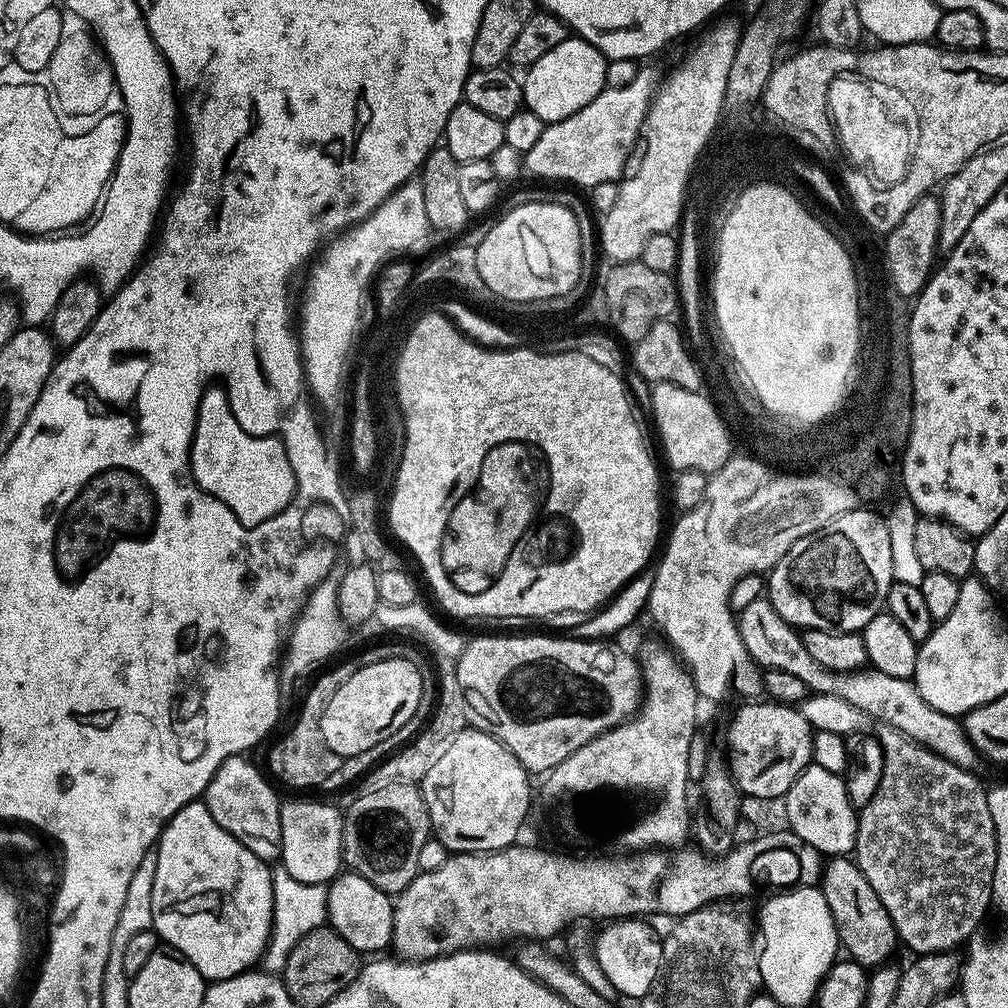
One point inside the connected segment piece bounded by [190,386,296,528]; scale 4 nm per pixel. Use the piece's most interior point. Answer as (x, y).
(251, 475)

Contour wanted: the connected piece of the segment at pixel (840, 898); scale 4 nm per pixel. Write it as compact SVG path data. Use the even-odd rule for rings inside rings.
M848 856L831 857L823 865L822 891L838 930L841 949L869 970L889 963L893 959L892 951L898 948L896 927L894 922L890 922L890 914L886 914L886 906L882 906L882 898L874 894L874 886L866 882L855 859Z

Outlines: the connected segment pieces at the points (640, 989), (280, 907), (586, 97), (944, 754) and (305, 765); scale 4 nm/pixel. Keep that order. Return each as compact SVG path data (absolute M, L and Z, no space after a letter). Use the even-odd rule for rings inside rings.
M617 918L605 923L601 927L604 929L594 936L596 961L598 966L602 966L604 979L624 996L645 996L660 972L664 945L661 937L656 937L655 930L648 924L651 923L640 918Z
M276 866L272 868L272 889L274 890L272 933L268 939L267 946L264 947L262 968L263 971L266 972L280 974L284 971L286 960L290 958L290 950L294 950L294 946L298 946L298 942L302 938L306 938L306 934L310 934L310 930L325 927L328 918L328 889L323 884L298 882L298 878L290 878L290 874L285 868L283 868L283 866Z
M569 38L558 42L554 50L542 54L538 62L534 62L523 73L524 108L538 114L545 125L557 124L570 114L578 114L582 106L590 106L594 98L606 87L606 70L608 60L603 52L599 52L590 42L579 38Z
M767 598L750 602L746 610L739 612L736 628L740 631L742 646L746 646L750 658L761 669L770 672L786 670L786 674L794 674L794 678L801 680L809 693L835 696L837 700L846 701L855 711L863 712L865 717L884 719L883 723L887 727L906 734L934 755L954 762L954 766L969 770L977 767L978 753L968 740L963 723L957 717L934 710L934 706L930 706L930 702L926 702L926 698L922 698L916 689L915 679L890 678L890 674L882 674L871 666L858 668L855 672L826 670L814 662L814 658L806 651L803 635L784 621L782 614L774 610Z
M342 670L333 676L319 676L311 681L312 689L305 694L300 717L293 722L292 729L268 752L267 771L288 788L319 789L326 782L326 777L338 770L342 759L338 754L334 754L334 750L330 750L330 746L326 746L326 738L322 738L322 710L326 710L326 702L334 698L338 686L350 679L350 671Z

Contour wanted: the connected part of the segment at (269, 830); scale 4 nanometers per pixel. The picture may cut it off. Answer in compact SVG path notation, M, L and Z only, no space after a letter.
M243 755L232 756L222 762L222 766L218 766L202 800L207 804L214 822L218 822L222 830L234 834L234 838L238 838L238 842L242 842L246 850L258 854L258 858L266 862L276 862L280 859L282 842L281 797L276 796L275 790L272 789L273 781L261 772Z

